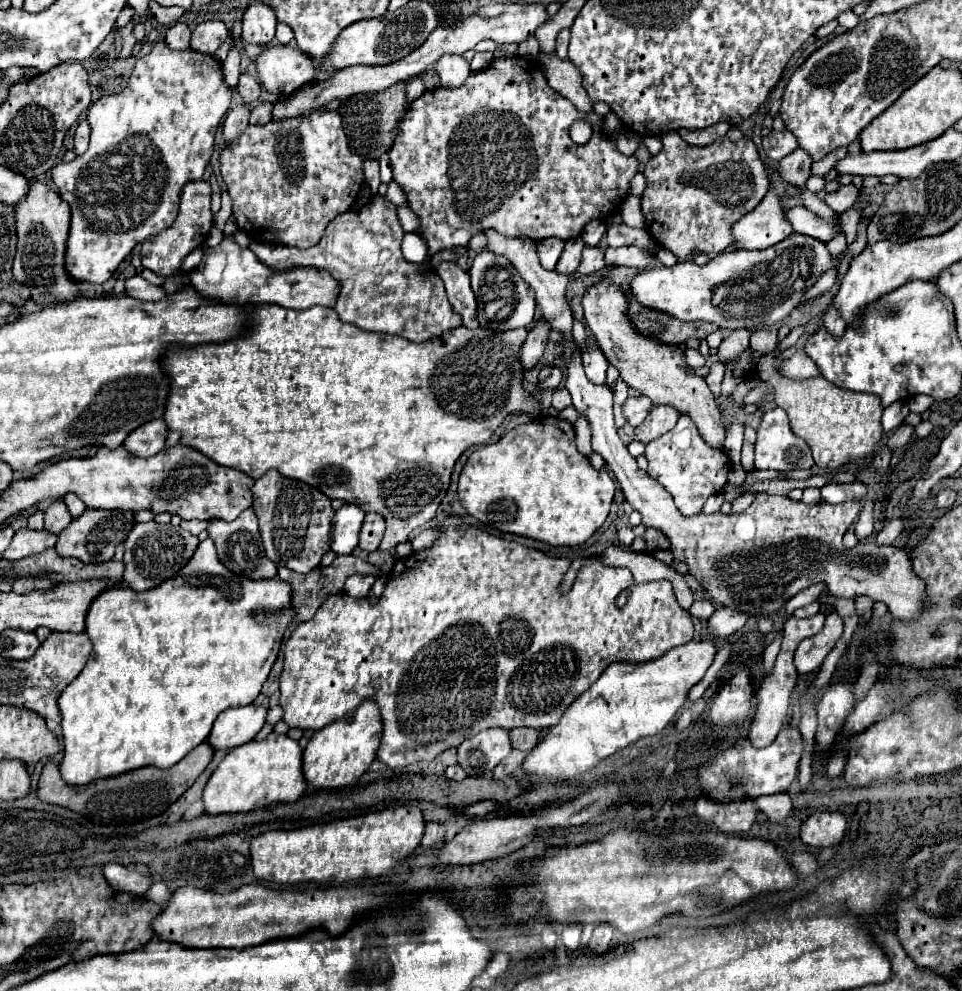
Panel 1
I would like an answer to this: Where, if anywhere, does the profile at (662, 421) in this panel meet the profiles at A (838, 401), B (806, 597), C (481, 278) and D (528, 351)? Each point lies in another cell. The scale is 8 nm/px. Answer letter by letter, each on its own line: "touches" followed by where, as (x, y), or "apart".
A: apart
B: apart
C: apart
D: apart

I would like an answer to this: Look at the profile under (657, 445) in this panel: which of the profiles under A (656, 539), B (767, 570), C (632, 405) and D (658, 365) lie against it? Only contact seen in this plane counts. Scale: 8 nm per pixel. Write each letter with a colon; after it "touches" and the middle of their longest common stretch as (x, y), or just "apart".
A: apart
B: touches (671, 496)
C: apart
D: touches (700, 432)

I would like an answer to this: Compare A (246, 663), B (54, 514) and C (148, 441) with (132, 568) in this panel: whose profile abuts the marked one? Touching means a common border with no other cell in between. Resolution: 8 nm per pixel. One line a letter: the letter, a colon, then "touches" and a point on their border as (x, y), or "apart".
A: touches (165, 579)
B: apart
C: apart

